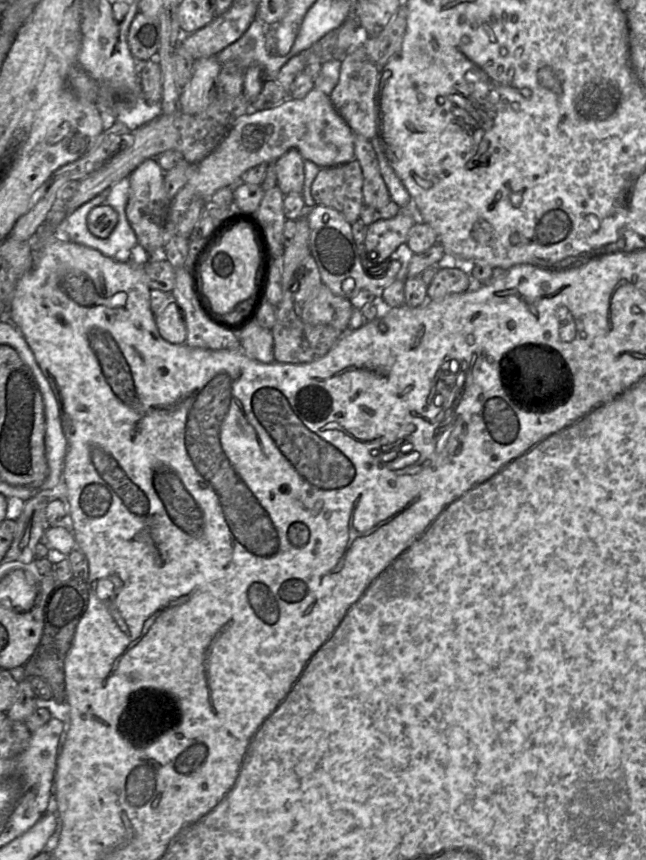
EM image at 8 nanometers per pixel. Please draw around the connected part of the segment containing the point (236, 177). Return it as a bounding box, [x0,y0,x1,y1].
[166,88,355,244]

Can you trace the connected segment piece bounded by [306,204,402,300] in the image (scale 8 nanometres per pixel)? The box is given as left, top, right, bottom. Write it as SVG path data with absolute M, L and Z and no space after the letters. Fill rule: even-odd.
M317 204L313 208L306 210L306 216L310 228L311 255L317 263L322 283L333 294L349 300L360 290L369 289L378 291L378 296L381 296L381 291L387 285L400 278L402 264L397 259L391 261L384 275L378 274L378 271L373 271L372 275L376 276L369 276L369 272L366 272L362 265L357 245L353 238L352 225L336 209Z

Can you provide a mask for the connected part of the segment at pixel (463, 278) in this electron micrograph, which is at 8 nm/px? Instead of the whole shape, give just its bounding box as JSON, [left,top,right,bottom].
[427,267,470,300]

